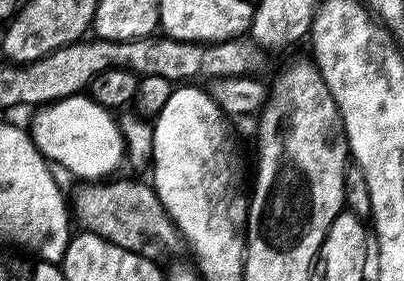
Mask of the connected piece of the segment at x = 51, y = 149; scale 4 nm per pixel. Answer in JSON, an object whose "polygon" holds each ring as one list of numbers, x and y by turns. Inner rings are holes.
{"polygon":[[73,96,61,98,60,101,45,104,35,111,30,125,30,133,36,146,49,163,57,167,65,166,74,177,79,180,104,180,115,175,115,170,119,168,120,162,125,161,126,149,124,147,124,136,120,131,119,121,114,117,113,111,104,109,93,100,91,96]]}

